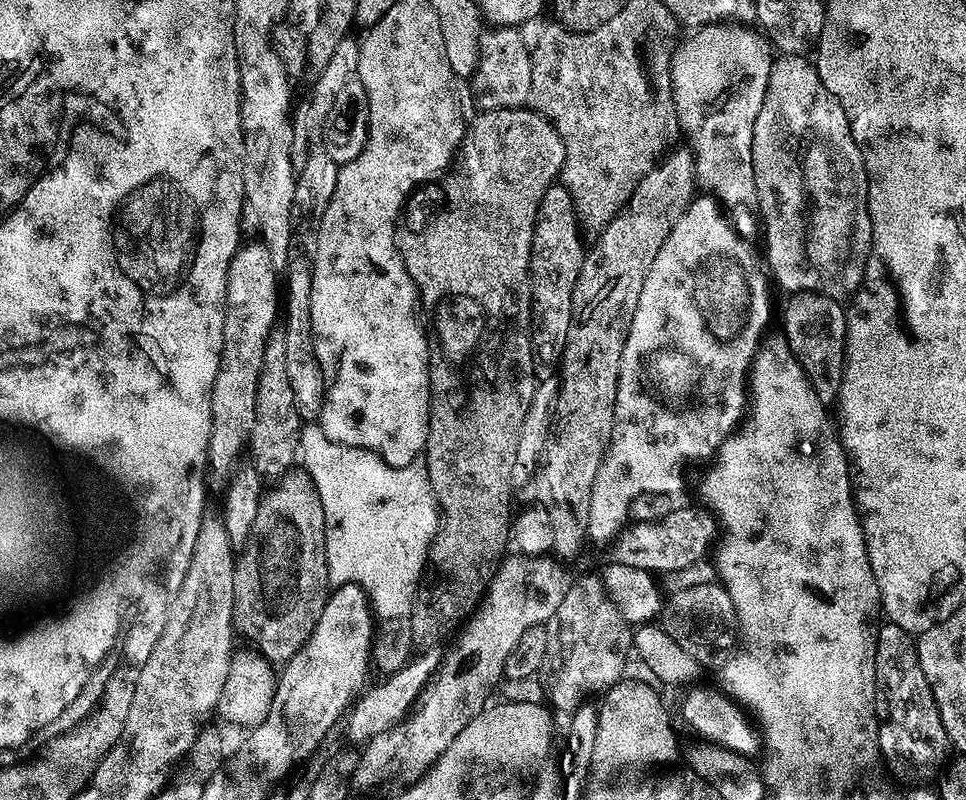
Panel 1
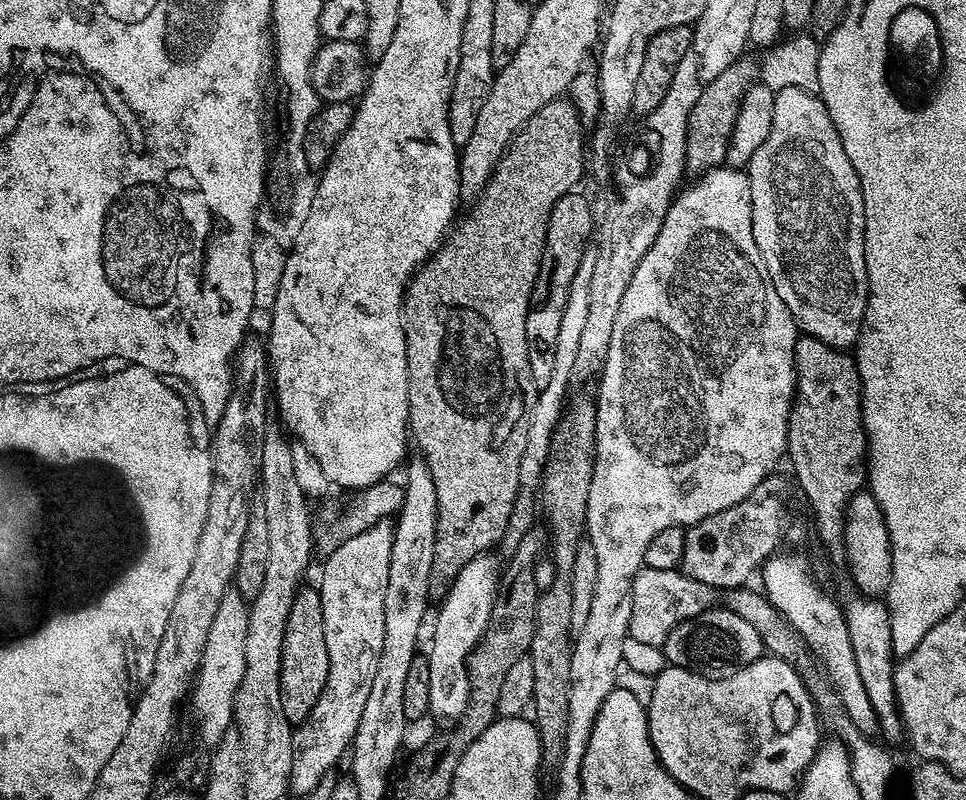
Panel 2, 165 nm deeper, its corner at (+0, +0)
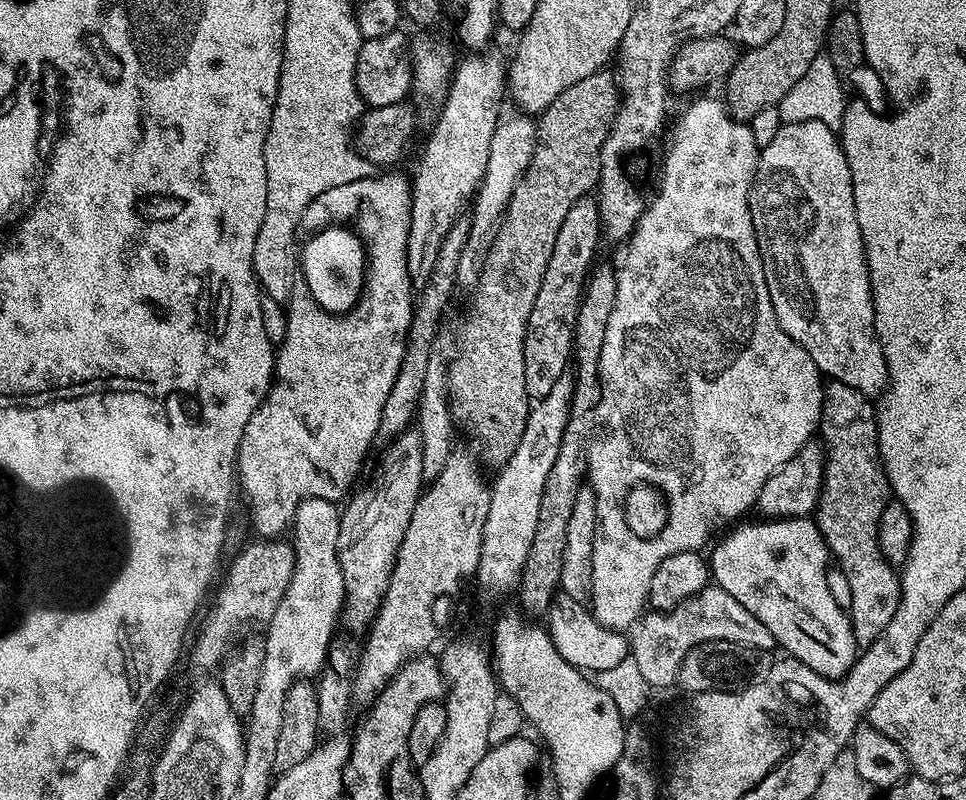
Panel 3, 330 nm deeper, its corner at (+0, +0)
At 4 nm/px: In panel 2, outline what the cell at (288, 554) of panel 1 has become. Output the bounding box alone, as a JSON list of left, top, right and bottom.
[280,587,330,726]

